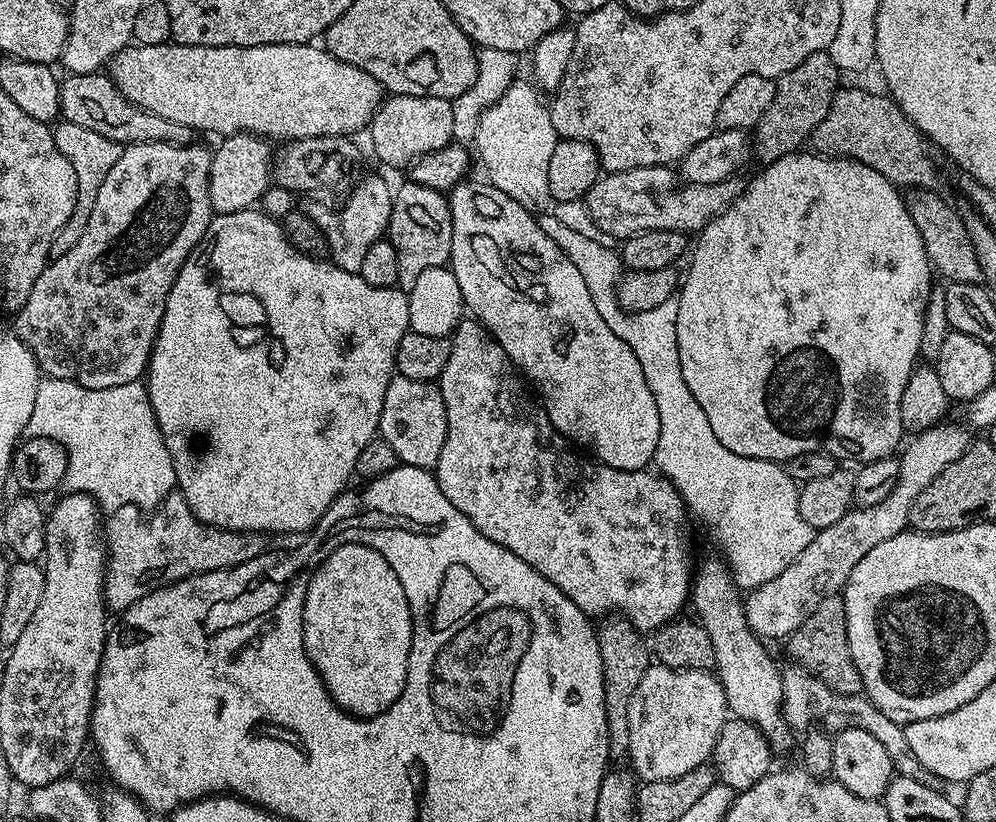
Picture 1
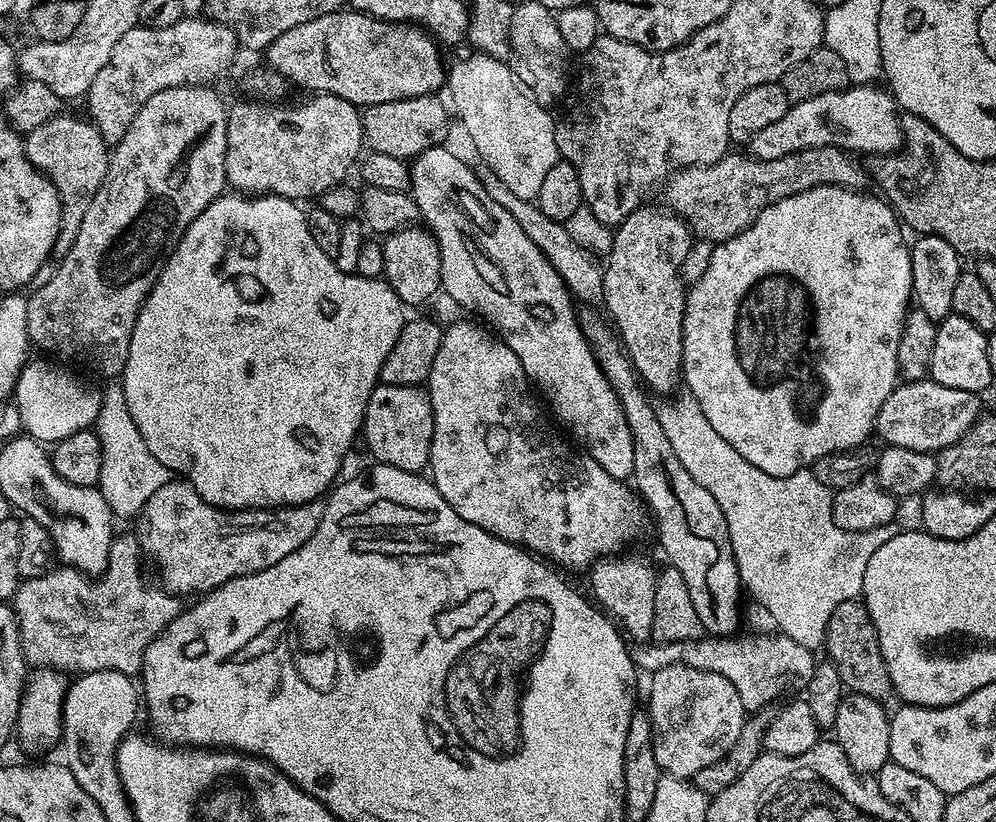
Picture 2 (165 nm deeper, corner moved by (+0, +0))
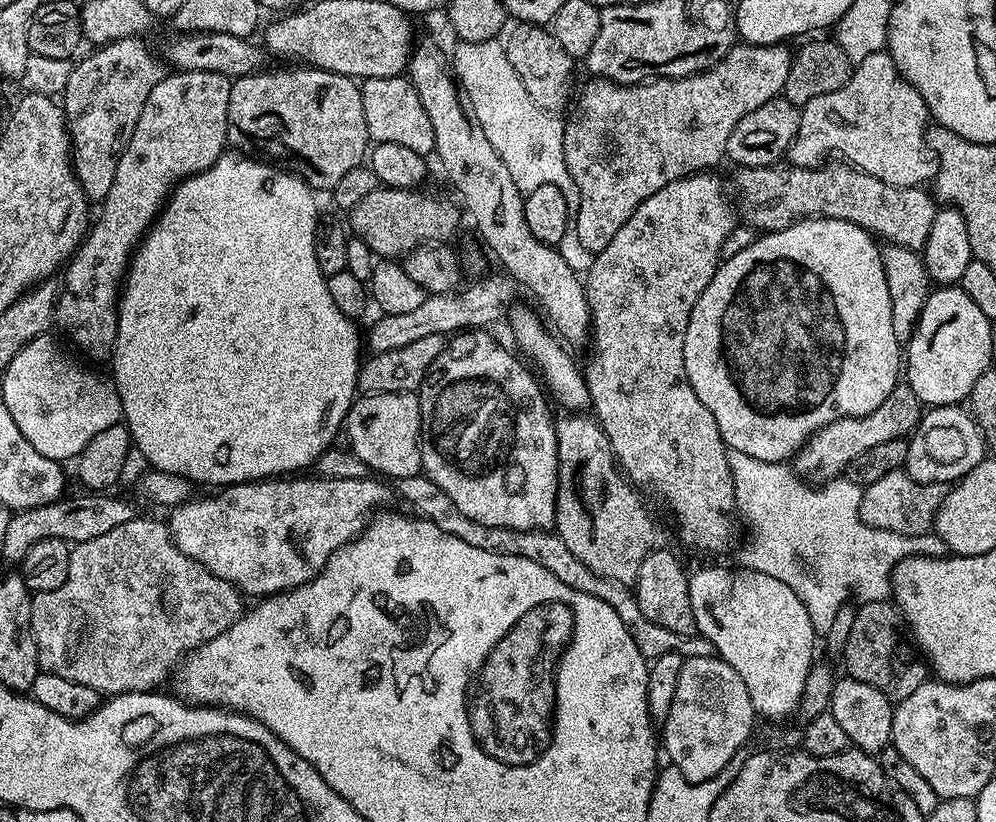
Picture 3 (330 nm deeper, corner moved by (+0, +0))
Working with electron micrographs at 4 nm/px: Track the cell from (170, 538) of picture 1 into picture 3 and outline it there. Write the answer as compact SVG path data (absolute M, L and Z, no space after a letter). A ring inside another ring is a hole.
M300 474L295 478L269 478L254 480L250 484L229 484L213 491L216 492L213 496L196 494L183 504L175 505L171 509L172 517L167 517L166 523L182 552L206 566L210 574L230 582L245 597L273 596L276 592L288 592L313 580L324 569L334 550L358 535L373 513L390 505L392 492L387 488L389 485L372 479L376 478L326 480L319 474Z

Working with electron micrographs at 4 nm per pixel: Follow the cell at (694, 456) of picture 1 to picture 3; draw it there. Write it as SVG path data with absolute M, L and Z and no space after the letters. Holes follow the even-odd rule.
M729 451L728 462L734 484L736 512L752 531L748 536L748 545L740 552L739 563L755 572L770 574L770 578L778 578L778 582L786 582L786 586L790 586L790 590L802 598L806 614L810 614L810 622L816 627L817 633L827 634L830 630L828 620L833 620L832 612L838 612L849 603L848 595L851 592L860 602L888 600L890 577L899 560L907 556L945 555L946 547L935 534L903 536L863 524L858 518L858 497L862 488L849 480L847 475L841 474L833 480L825 480L823 484L813 486L801 480L784 462L771 464L750 458L750 454L734 451Z

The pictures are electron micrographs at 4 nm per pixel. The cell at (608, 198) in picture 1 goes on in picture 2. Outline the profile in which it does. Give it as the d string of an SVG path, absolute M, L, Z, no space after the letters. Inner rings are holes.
M811 148L786 154L786 158L756 160L741 154L723 156L713 164L699 164L673 172L662 185L663 207L683 216L699 239L719 242L729 240L756 221L758 214L790 194L802 194L814 186L833 184L853 190L863 189L866 172L855 164L853 157L842 148Z

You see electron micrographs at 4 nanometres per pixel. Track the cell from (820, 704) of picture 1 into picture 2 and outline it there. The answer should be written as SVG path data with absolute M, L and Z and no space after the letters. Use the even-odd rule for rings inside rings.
M705 634L690 642L662 642L655 646L636 646L631 649L632 662L641 673L651 674L666 666L685 664L694 670L706 670L722 674L738 690L745 713L763 712L779 696L791 688L807 685L818 663L813 649L798 646L794 638L773 634L773 636L713 636Z

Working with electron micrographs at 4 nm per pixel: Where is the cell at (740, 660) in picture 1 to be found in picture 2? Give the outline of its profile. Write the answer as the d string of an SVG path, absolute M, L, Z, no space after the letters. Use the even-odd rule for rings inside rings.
M584 306L579 309L580 329L602 370L602 374L606 374L614 394L618 394L618 398L622 402L626 422L630 426L630 434L634 438L634 470L631 479L636 480L635 491L646 505L651 519L652 516L656 519L656 532L660 535L660 548L664 551L665 558L668 559L665 561L671 568L678 570L678 574L682 574L686 587L690 589L690 598L694 601L694 611L698 613L698 618L702 618L705 633L718 637L735 637L738 632L736 627L740 624L742 585L734 558L734 550L730 546L730 530L726 526L722 506L718 506L718 502L714 502L714 494L710 494L710 490L706 490L706 486L698 486L698 482L694 482L694 478L690 478L686 466L682 466L682 462L678 462L678 454L674 454L669 440L666 439L666 433L662 430L662 424L658 422L657 407L648 401L649 393L632 367L632 361L629 360L613 327L603 315L600 317L595 312L596 310L592 306Z

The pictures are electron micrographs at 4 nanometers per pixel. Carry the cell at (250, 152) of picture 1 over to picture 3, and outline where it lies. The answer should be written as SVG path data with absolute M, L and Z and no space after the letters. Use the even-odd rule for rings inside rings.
M296 67L300 68L280 68L277 72L257 70L249 76L237 76L232 80L228 103L228 139L237 149L251 150L272 162L283 162L313 189L332 190L338 182L342 182L349 170L361 167L370 148L366 114L362 114L360 84L353 77L327 72L324 68Z

